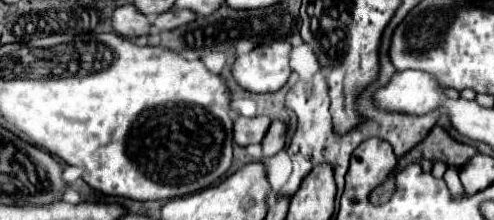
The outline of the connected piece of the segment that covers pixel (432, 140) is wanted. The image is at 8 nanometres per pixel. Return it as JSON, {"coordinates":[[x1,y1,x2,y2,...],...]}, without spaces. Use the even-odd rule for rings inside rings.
{"coordinates":[[436,126,424,142,420,142,414,150,410,150,404,158,400,158,400,168,404,168,406,164,412,162,420,162,420,158,426,160,440,160,446,166,454,166,454,168,462,168,478,150,474,146,468,144,460,144,456,142,442,126]]}

